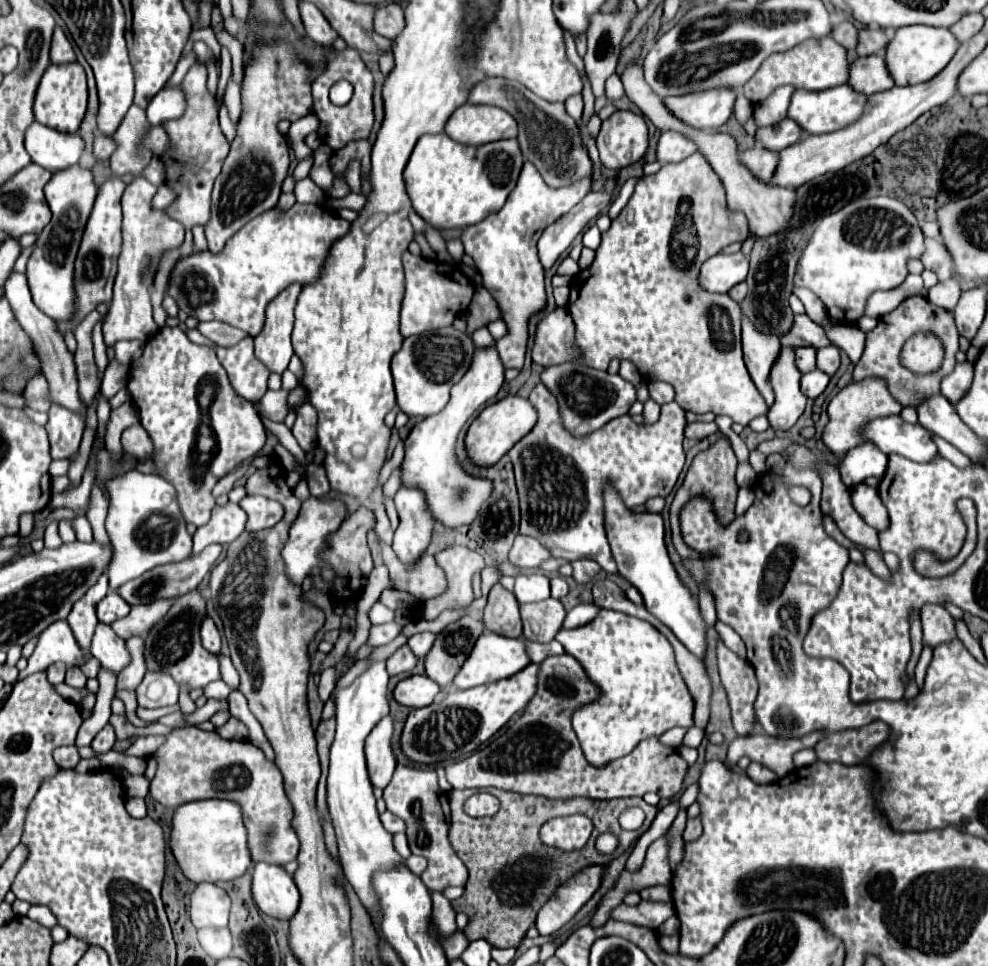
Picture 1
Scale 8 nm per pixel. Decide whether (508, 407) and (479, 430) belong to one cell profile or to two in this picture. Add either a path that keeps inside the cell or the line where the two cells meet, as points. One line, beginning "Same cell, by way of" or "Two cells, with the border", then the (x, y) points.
Same cell, by way of (492, 423)

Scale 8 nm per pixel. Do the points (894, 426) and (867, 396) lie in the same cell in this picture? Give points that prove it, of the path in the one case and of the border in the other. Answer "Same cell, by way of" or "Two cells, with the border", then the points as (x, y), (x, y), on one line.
Two cells, with the border (866, 441), (866, 438), (860, 433), (860, 429), (862, 428), (862, 425), (866, 424), (866, 421), (871, 421), (875, 418), (883, 416), (899, 415)

